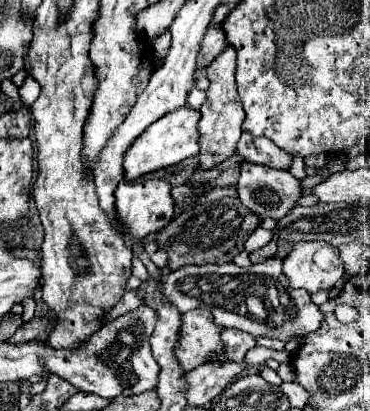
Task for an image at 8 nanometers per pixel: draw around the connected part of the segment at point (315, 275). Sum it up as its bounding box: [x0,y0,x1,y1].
[284,241,344,293]

